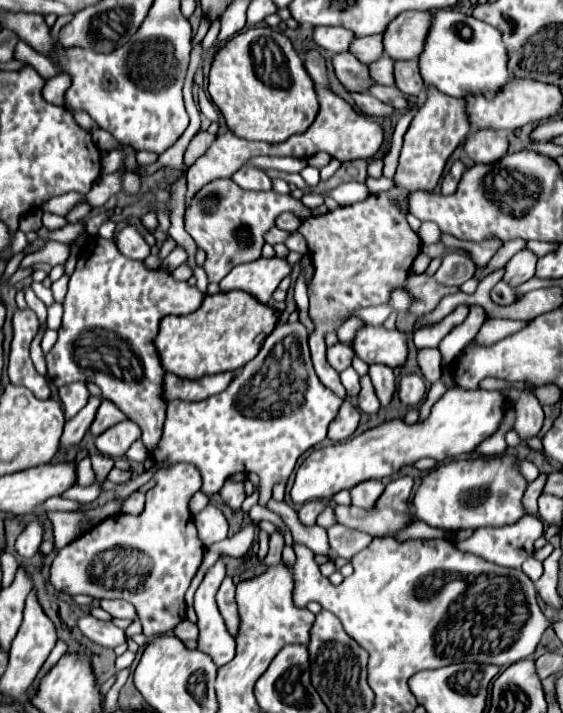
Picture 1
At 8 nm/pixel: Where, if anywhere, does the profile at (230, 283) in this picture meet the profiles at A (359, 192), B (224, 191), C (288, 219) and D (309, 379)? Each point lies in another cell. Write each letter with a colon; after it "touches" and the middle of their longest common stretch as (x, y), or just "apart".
A: apart
B: touches (238, 264)
C: apart
D: apart

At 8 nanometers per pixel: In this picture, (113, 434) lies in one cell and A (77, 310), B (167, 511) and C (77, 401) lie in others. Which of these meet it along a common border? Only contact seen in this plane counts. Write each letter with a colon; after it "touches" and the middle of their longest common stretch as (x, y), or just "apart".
A: touches (138, 425)
B: apart
C: apart

